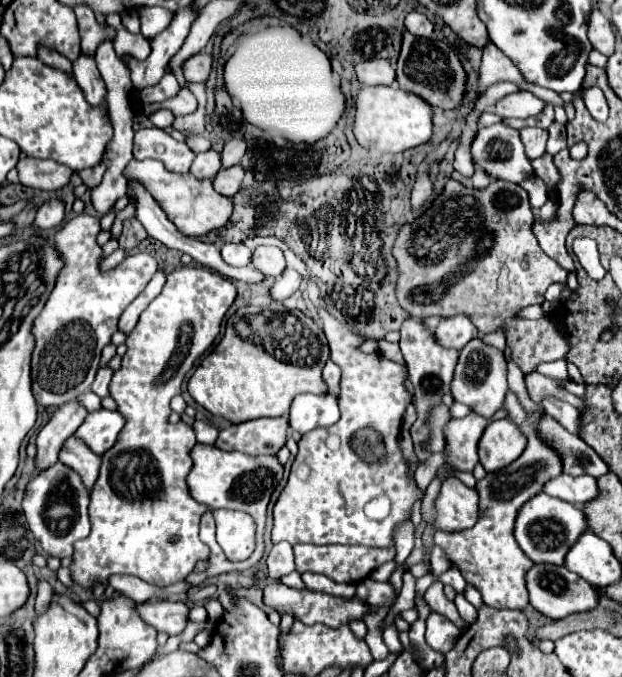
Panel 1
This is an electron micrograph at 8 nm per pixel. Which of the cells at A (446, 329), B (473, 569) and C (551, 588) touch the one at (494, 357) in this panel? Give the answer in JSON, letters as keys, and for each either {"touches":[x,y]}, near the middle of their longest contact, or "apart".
{"A":{"touches":[468,341]},"B":{"touches":[505,398]},"C":"apart"}

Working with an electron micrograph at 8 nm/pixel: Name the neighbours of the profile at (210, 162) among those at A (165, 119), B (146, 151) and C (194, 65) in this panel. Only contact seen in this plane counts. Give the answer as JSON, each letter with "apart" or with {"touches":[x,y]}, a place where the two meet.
{"A":"apart","B":{"touches":[191,164]},"C":"apart"}

